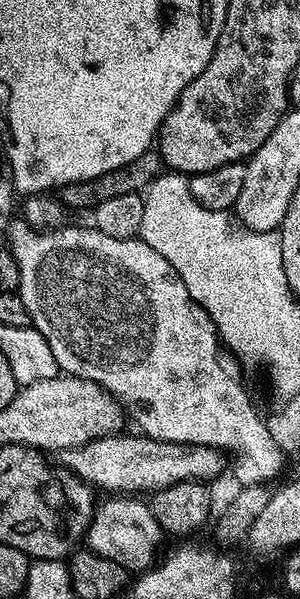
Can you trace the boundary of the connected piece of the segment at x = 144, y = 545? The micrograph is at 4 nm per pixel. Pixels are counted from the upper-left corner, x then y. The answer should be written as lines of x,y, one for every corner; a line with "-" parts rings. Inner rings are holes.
112,497
109,503
104,503
95,508
92,517
92,524
88,527
86,536
86,547
95,555
100,555
103,559
114,561
118,565
122,565
125,571
129,573
143,573
157,562
158,554
156,550
160,547
160,535
162,536
162,528
156,520
155,510
151,506
148,507
143,503
140,497

